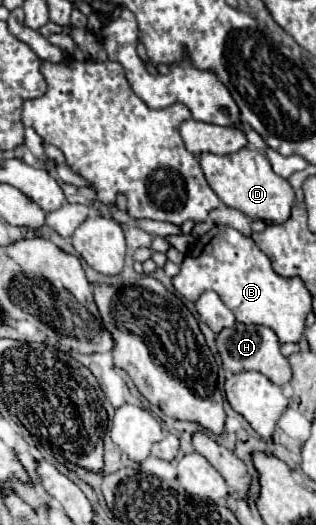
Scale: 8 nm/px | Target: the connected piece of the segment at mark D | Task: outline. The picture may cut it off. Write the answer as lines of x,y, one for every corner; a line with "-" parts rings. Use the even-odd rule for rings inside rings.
241,148
235,154
217,156
217,154
201,154
203,174
213,188
213,192
229,206
243,212
249,218
259,218
265,222
285,222
295,204
295,194
289,182
277,176
263,154
251,152
249,148

